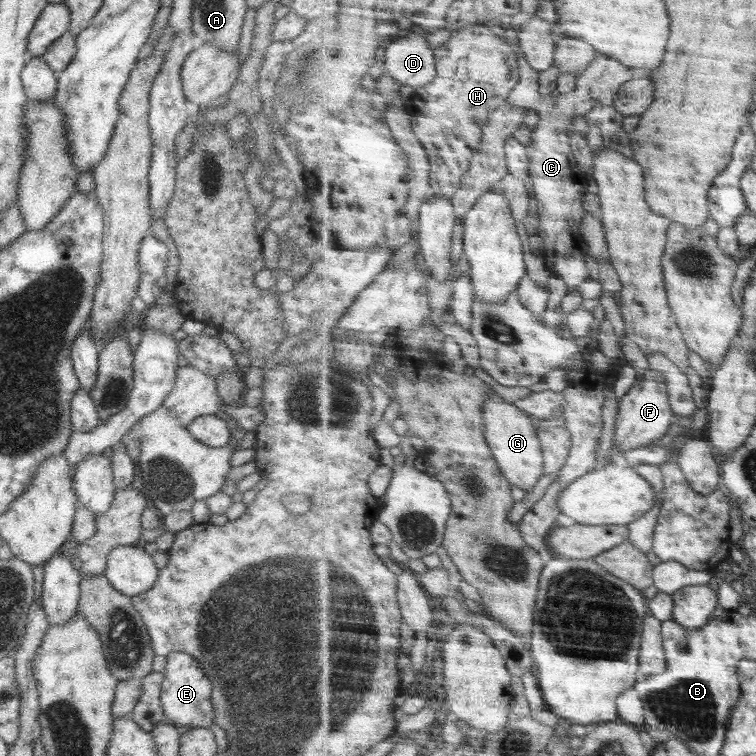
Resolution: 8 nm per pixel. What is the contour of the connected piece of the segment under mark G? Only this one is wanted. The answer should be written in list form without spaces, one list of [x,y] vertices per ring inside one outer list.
[[[496,395],[487,400],[484,411],[487,440],[508,482],[527,491],[533,489],[545,475],[545,450],[537,420],[515,403]]]

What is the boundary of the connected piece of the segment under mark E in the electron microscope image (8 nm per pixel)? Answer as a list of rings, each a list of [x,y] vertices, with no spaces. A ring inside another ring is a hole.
[[[185,652],[167,654],[164,680],[161,684],[163,711],[172,724],[180,726],[208,728],[214,720],[211,692],[213,684],[199,667],[198,661]]]

